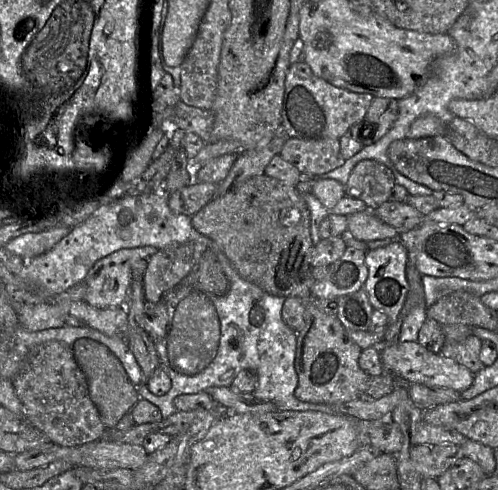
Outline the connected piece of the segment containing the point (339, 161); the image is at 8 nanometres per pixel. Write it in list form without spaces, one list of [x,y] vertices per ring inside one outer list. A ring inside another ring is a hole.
[[[287,138],[279,155],[300,173],[319,177],[342,166],[345,159],[340,152],[339,139],[305,140]]]

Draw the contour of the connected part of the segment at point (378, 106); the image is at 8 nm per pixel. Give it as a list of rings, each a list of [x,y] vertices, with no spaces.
[[[374,97],[364,119],[360,123],[359,138],[364,146],[379,141],[398,117],[398,100]]]

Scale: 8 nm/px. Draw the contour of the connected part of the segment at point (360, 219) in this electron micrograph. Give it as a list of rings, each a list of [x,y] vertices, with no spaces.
[[[366,209],[347,215],[348,234],[353,238],[369,242],[383,239],[397,239],[397,230],[379,219],[373,210]]]

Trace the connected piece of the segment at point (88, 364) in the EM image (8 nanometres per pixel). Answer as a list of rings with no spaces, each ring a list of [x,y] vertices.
[[[80,338],[73,343],[72,350],[75,361],[86,377],[90,398],[98,409],[102,423],[106,428],[115,427],[139,401],[137,387],[110,348],[92,339]]]

